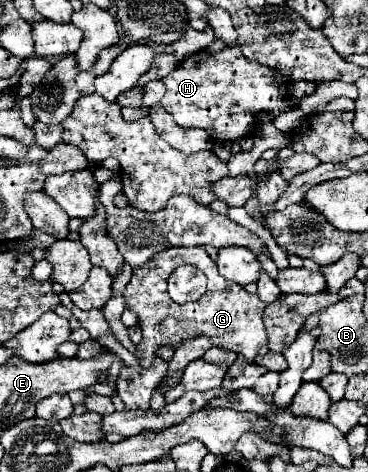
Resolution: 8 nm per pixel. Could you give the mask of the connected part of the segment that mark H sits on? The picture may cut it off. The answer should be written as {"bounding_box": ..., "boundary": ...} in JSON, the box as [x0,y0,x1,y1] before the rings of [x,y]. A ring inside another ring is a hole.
{"bounding_box":[161,39,293,143],"boundary":[[[215,39],[207,49],[187,57],[175,71],[163,77],[167,87],[161,105],[173,115],[177,125],[189,129],[199,127],[209,133],[211,139],[221,143],[233,143],[245,139],[253,133],[257,115],[271,113],[271,119],[283,111],[293,109],[289,97],[291,81],[285,81],[279,73],[273,73],[267,65],[257,61],[247,61],[241,53],[241,45],[227,45]]]}

